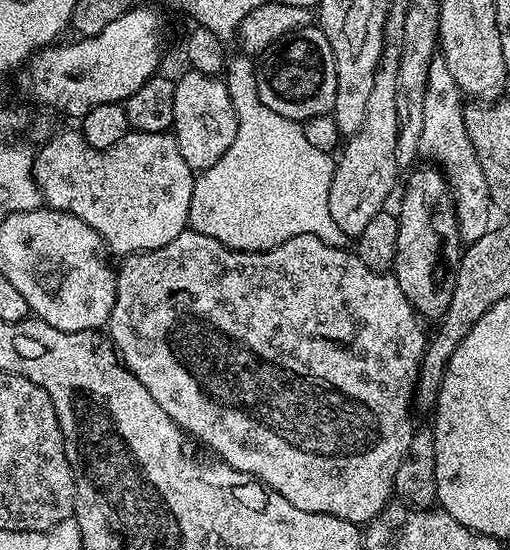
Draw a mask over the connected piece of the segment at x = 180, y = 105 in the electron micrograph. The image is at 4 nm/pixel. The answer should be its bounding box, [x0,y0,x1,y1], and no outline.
[170,72,238,171]

